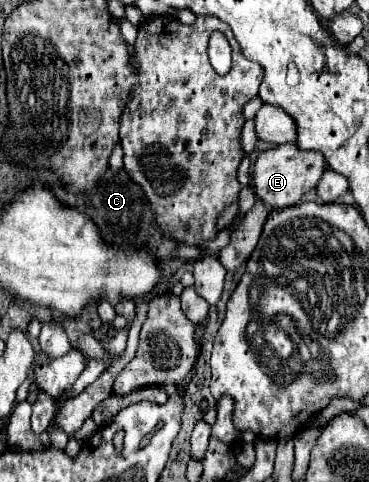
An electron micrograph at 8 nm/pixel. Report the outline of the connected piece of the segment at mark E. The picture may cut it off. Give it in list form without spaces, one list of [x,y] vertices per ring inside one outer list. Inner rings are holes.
[[[281,144],[259,154],[253,166],[253,192],[263,200],[271,210],[295,206],[305,192],[313,190],[319,182],[319,176],[327,170],[325,160],[319,152],[299,150],[295,144]]]

